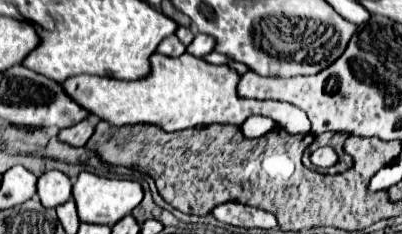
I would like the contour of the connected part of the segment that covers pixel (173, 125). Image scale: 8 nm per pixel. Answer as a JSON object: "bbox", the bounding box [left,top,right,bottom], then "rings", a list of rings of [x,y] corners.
{"bbox":[61,53,311,135],"rings":[[[183,53],[181,57],[165,57],[165,55],[151,55],[149,57],[151,71],[143,79],[135,81],[121,81],[109,77],[95,77],[95,75],[75,75],[61,83],[65,93],[85,107],[91,115],[107,121],[109,125],[157,125],[163,131],[183,131],[197,125],[213,125],[213,123],[231,123],[241,125],[251,115],[263,115],[277,121],[289,133],[307,135],[311,131],[309,119],[305,113],[291,103],[281,101],[253,101],[241,99],[237,95],[237,79],[239,75],[229,69],[227,65],[209,65],[199,57]]]}

